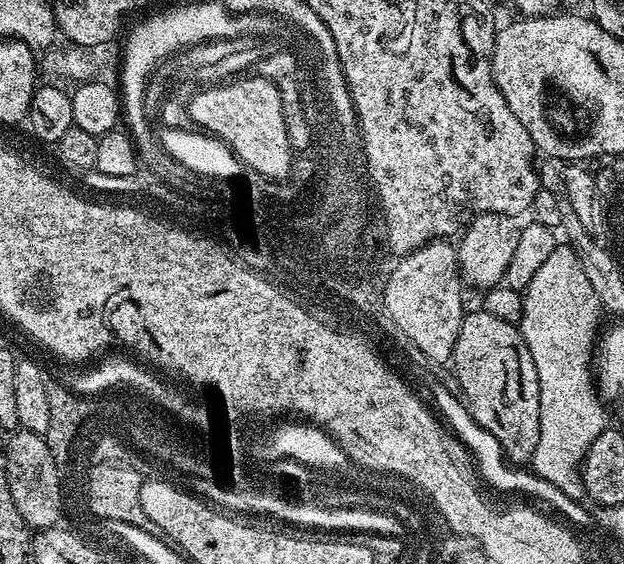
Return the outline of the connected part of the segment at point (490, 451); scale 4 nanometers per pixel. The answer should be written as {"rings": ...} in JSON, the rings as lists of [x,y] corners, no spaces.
{"rings":[[[438,385],[434,389],[435,408],[442,411],[445,424],[450,425],[451,429],[456,433],[456,438],[465,450],[472,456],[473,462],[476,464],[477,472],[481,480],[496,491],[502,493],[520,493],[528,497],[532,497],[538,501],[542,501],[556,512],[560,513],[565,522],[576,525],[586,524],[590,517],[585,509],[575,498],[566,495],[560,488],[554,487],[548,480],[542,479],[531,470],[521,466],[514,466],[508,462],[501,449],[501,444],[494,438],[494,435],[482,428],[469,412],[467,404],[453,391],[446,387]]]}

